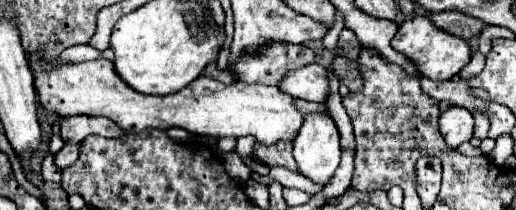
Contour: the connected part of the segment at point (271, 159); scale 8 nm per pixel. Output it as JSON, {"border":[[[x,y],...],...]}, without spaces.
{"border":[[[280,141],[274,145],[264,145],[264,143],[254,143],[254,151],[252,151],[254,159],[258,163],[264,163],[268,167],[286,167],[290,171],[298,171],[296,161],[292,157],[292,143],[288,141]]]}

